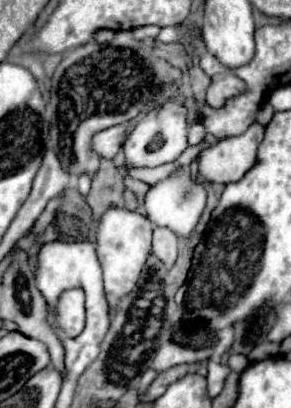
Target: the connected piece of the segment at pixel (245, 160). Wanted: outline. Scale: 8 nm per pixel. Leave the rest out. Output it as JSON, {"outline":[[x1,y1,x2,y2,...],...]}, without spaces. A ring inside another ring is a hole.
{"outline":[[254,122,246,134,238,138,224,138,214,146,204,148,198,154,198,174,206,182,216,184,230,184,238,182,250,166,254,166,254,154,258,142,262,142,264,126]]}

